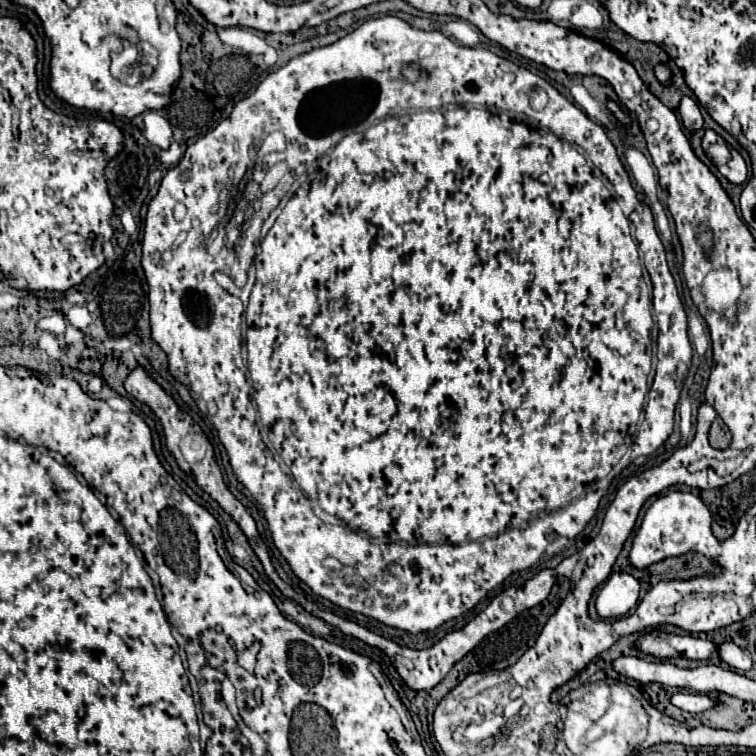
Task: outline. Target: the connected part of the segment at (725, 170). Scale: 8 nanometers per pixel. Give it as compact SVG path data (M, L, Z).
M732 149L732 159L720 167L720 173L734 185L740 185L742 181L746 181L746 163L742 155Z

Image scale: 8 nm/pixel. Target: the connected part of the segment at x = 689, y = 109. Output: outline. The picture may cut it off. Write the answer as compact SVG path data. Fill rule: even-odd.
M682 97L678 111L680 111L680 119L682 119L682 123L684 123L684 127L686 127L688 131L698 131L698 129L702 129L702 125L704 125L702 113L700 113L698 105L696 105L690 97Z

